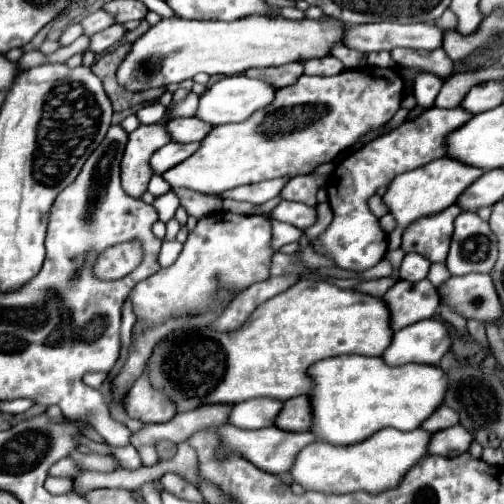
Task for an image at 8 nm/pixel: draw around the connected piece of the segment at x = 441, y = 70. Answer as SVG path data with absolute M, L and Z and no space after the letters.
M394 48L392 60L402 68L412 68L416 72L430 72L446 80L454 74L454 62L446 56L444 50L406 50Z

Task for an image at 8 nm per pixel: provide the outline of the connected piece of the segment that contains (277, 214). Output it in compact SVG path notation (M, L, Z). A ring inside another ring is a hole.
M282 200L270 212L270 218L278 220L278 222L288 222L288 224L300 228L300 230L306 230L306 228L310 228L316 222L316 210L306 206L306 204L300 204L300 202Z

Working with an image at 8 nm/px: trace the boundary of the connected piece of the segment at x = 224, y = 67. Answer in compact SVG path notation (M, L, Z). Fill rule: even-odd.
M252 14L232 22L224 20L184 20L180 16L162 18L144 36L140 36L132 52L118 68L118 82L130 90L148 90L194 78L198 72L208 76L242 74L250 68L284 66L290 62L306 62L330 56L336 44L344 42L348 26L336 18L318 20L286 20L282 16Z

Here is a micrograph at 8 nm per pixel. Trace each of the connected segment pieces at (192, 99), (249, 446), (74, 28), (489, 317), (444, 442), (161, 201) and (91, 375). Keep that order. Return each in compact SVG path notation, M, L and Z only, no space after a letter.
M190 92L184 102L180 102L178 106L172 108L172 114L174 114L174 118L176 116L194 116L196 114L196 108L198 108L198 96Z
M220 426L220 428L216 428L216 432L220 436L220 454L222 456L228 454L230 450L238 450L246 460L250 460L254 466L258 466L260 470L266 470L270 474L290 472L298 452L304 446L318 440L312 432L286 432L286 430L280 430L278 426L260 428L260 430L242 430L236 426Z
M72 24L72 26L68 26L66 30L64 30L64 34L60 36L60 46L70 46L78 36L82 34L82 28L78 26L78 24Z
M488 274L452 276L438 288L438 292L464 318L494 324L502 316L502 306Z
M454 426L440 430L438 434L432 434L430 440L430 454L438 456L458 456L468 452L474 436L464 428L464 426Z
M170 190L170 192L166 192L166 194L156 196L156 199L152 202L152 206L156 209L159 220L168 222L170 218L173 218L174 214L176 214L176 210L178 210L180 206L180 200L178 200L178 196Z
M86 372L82 380L84 380L84 384L88 384L88 386L92 386L92 388L100 388L106 378L108 378L106 372Z

